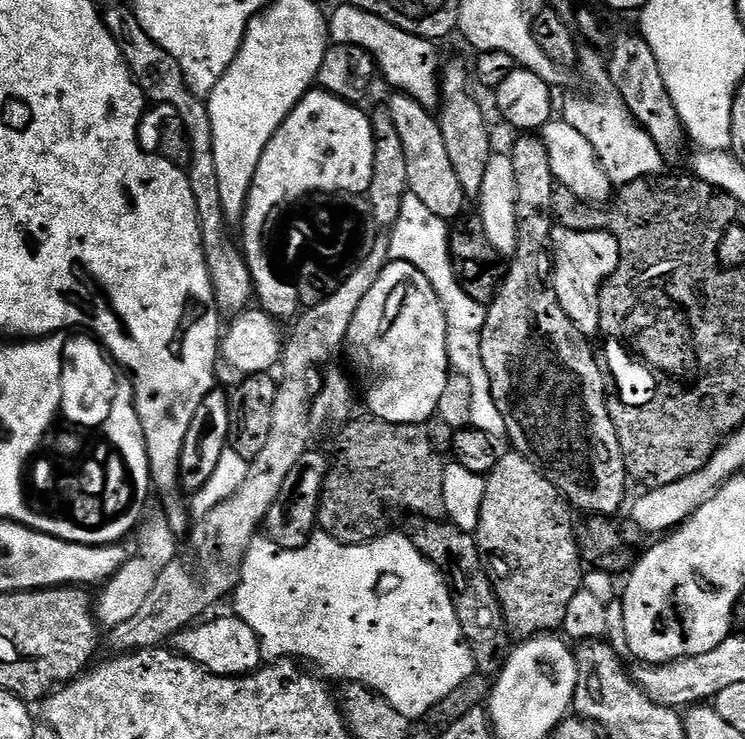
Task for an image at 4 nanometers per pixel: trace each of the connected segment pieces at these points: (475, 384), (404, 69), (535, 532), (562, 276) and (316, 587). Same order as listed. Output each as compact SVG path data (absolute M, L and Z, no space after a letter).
M408 191L402 198L402 211L398 213L398 222L392 225L387 237L389 261L401 260L410 266L414 266L414 270L422 273L426 278L426 282L430 282L430 286L434 286L434 294L438 294L438 302L442 302L442 310L446 314L446 330L448 331L446 334L448 363L455 371L461 372L470 381L470 390L474 392L474 402L470 409L471 427L482 430L487 436L493 438L503 437L506 433L506 422L492 397L490 378L486 374L486 366L482 366L482 330L484 329L488 309L485 305L474 302L474 298L470 298L470 294L466 294L466 290L460 285L460 279L456 276L456 271L452 265L452 237L449 221L438 218L438 214L432 213L419 200L418 194Z
M350 2L337 6L327 17L328 38L332 44L362 46L376 59L379 75L393 84L397 93L413 96L423 108L432 110L437 107L442 96L442 59L436 53L437 45L431 40L410 34L378 14L370 14Z
M508 450L505 456L503 453L503 455L497 459L494 470L489 472L486 477L486 498L482 502L482 514L480 515L480 521L478 522L474 535L476 545L480 547L480 554L484 558L484 569L488 572L488 575L492 577L492 585L496 591L500 609L504 611L506 626L508 627L509 633L511 633L517 641L529 640L531 636L552 634L557 630L563 629L564 619L566 618L566 606L570 606L570 601L574 598L574 594L578 594L582 590L583 584L580 583L584 580L585 569L582 567L580 548L576 544L576 524L574 523L574 519L572 520L572 515L574 515L574 512L567 499L561 496L558 489L518 451Z
M559 226L552 230L552 288L556 291L562 310L566 310L566 318L574 322L576 329L584 336L596 338L600 336L600 291L602 286L614 274L620 264L620 242L615 236L603 230L583 232Z
M317 531L301 548L281 548L279 550L276 543L270 539L253 539L244 555L240 581L230 603L236 607L233 608L235 615L239 616L242 622L246 622L246 626L250 626L250 630L254 630L260 644L260 657L265 663L293 658L300 662L309 660L317 668L313 668L317 673L323 674L325 677L333 676L334 679L340 680L339 682L364 684L367 688L377 692L383 700L390 702L390 706L394 706L394 710L398 710L398 714L408 717L409 721L416 722L424 718L432 707L442 702L442 698L446 698L446 694L450 694L462 682L466 682L476 672L476 663L464 640L462 630L458 626L458 614L454 614L452 595L448 592L448 584L437 568L413 546L411 535L399 536L398 533L392 532L389 536L382 537L381 540L376 539L369 539L364 544L343 544L335 540L333 536Z

